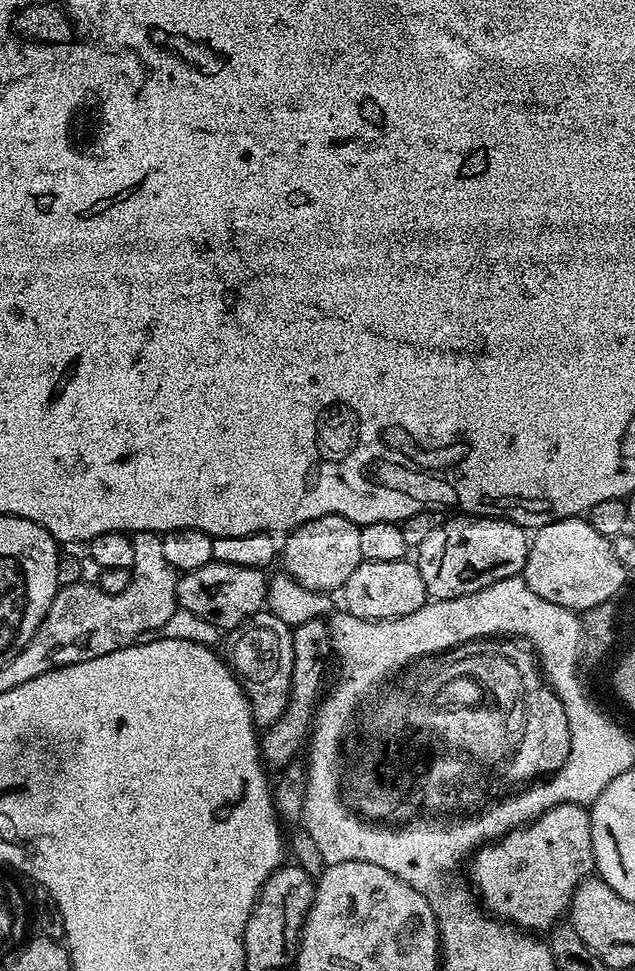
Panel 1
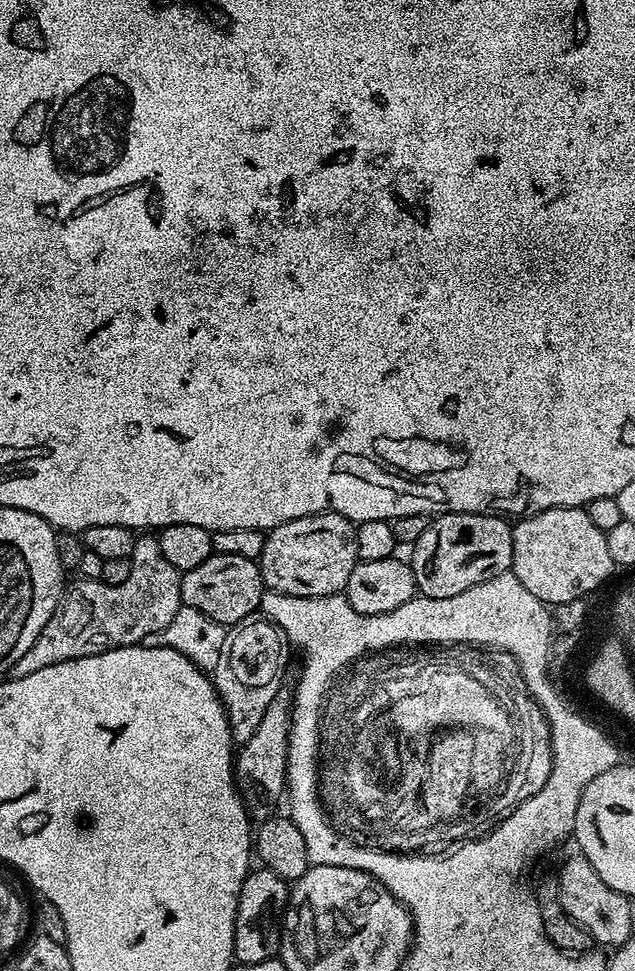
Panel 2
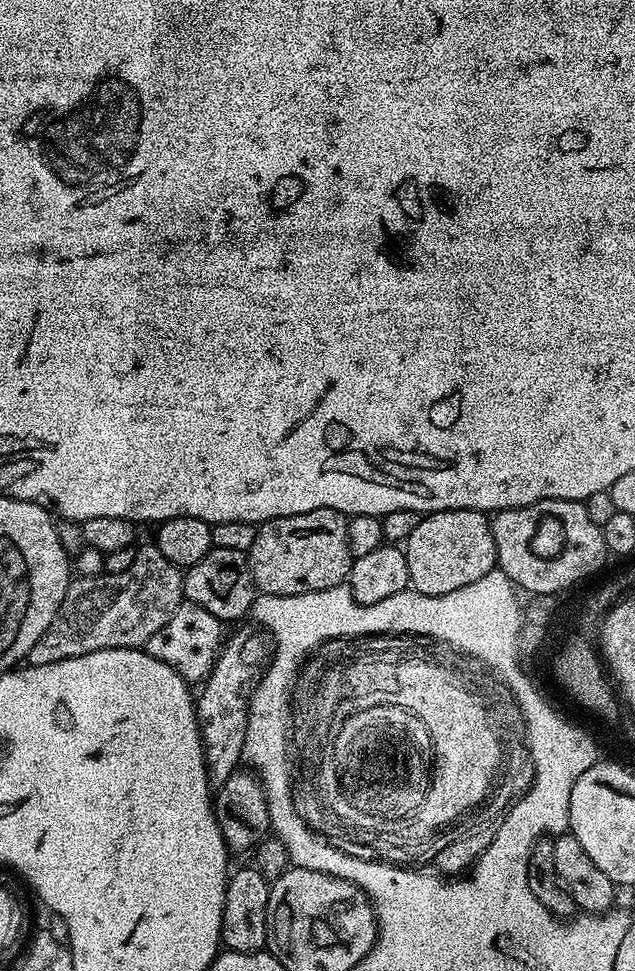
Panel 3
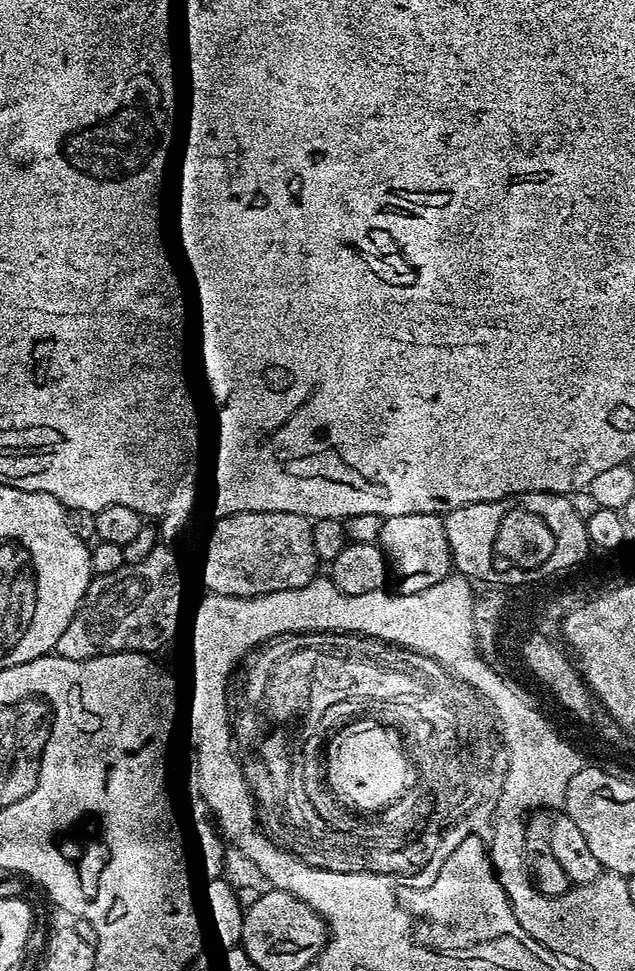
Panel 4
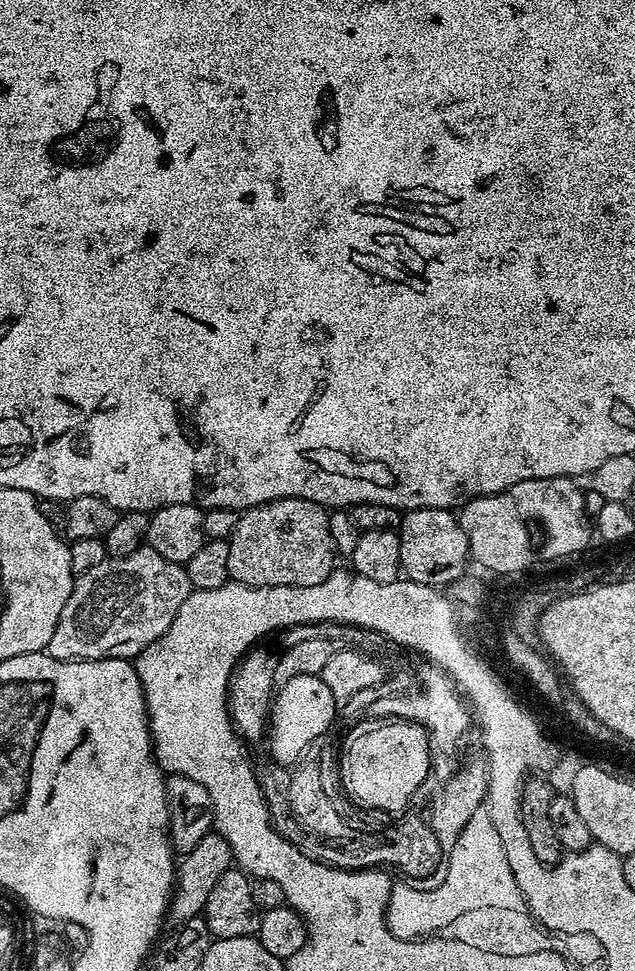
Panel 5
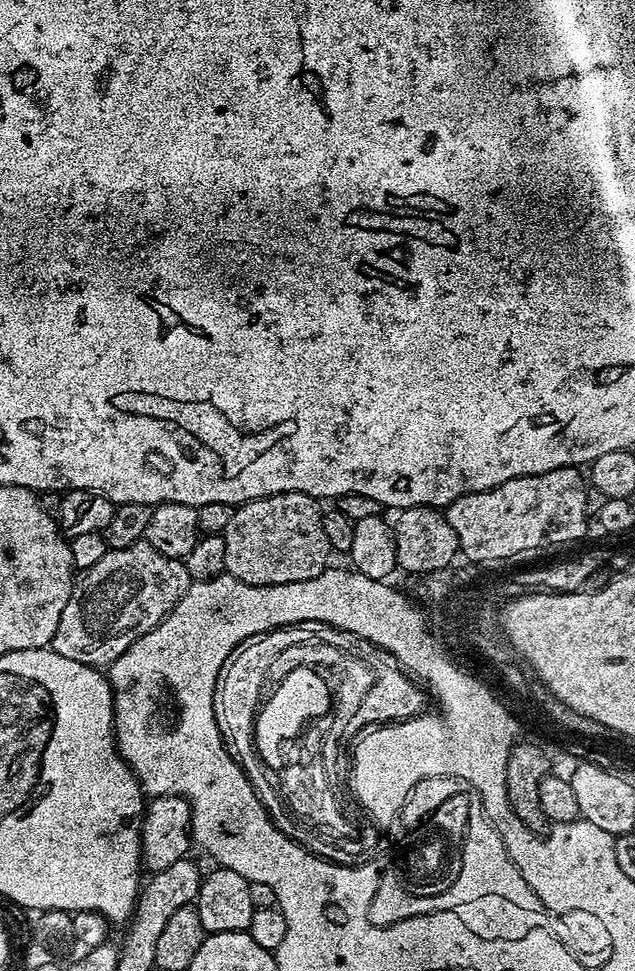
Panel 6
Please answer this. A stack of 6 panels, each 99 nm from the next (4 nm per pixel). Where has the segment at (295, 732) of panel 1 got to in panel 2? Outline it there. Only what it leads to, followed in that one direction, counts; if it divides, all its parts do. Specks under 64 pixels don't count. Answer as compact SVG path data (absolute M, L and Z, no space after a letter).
M281 694L270 702L266 714L262 714L262 722L258 722L258 730L250 734L245 744L239 745L234 756L234 774L239 787L242 789L243 799L253 817L267 817L272 807L285 795L287 774L287 748L291 734L293 697Z

